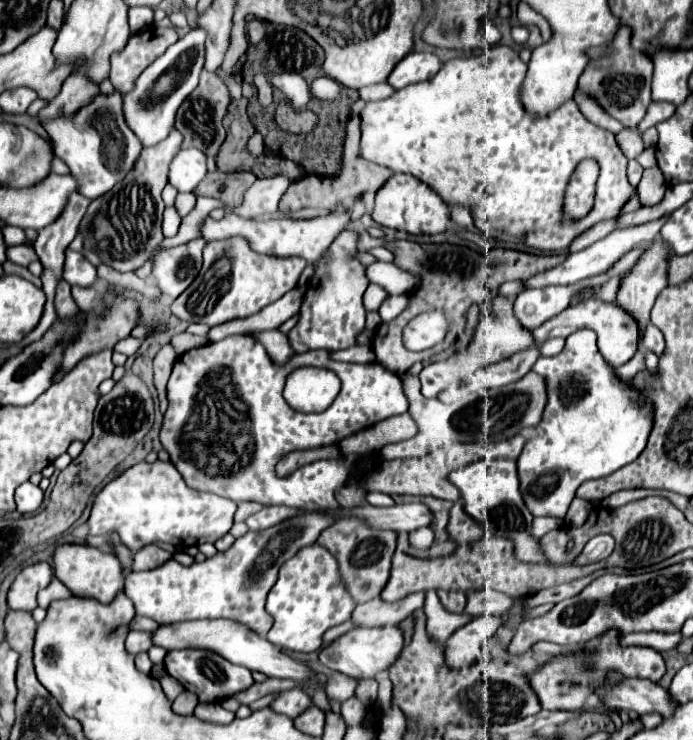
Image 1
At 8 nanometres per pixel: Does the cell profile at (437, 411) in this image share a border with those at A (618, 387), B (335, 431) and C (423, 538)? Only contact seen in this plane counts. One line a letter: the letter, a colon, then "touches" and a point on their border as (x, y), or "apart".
A: touches (546, 395)
B: touches (403, 392)
C: apart

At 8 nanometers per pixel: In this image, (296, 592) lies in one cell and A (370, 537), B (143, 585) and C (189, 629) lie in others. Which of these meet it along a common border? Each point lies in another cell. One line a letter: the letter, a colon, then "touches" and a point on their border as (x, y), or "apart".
A: touches (338, 571)
B: touches (275, 583)
C: touches (278, 646)

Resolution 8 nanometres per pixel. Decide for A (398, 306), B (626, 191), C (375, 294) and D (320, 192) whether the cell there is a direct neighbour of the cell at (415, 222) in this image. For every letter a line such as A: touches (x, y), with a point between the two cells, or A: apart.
A: apart
B: touches (425, 184)
C: apart
D: touches (383, 183)

